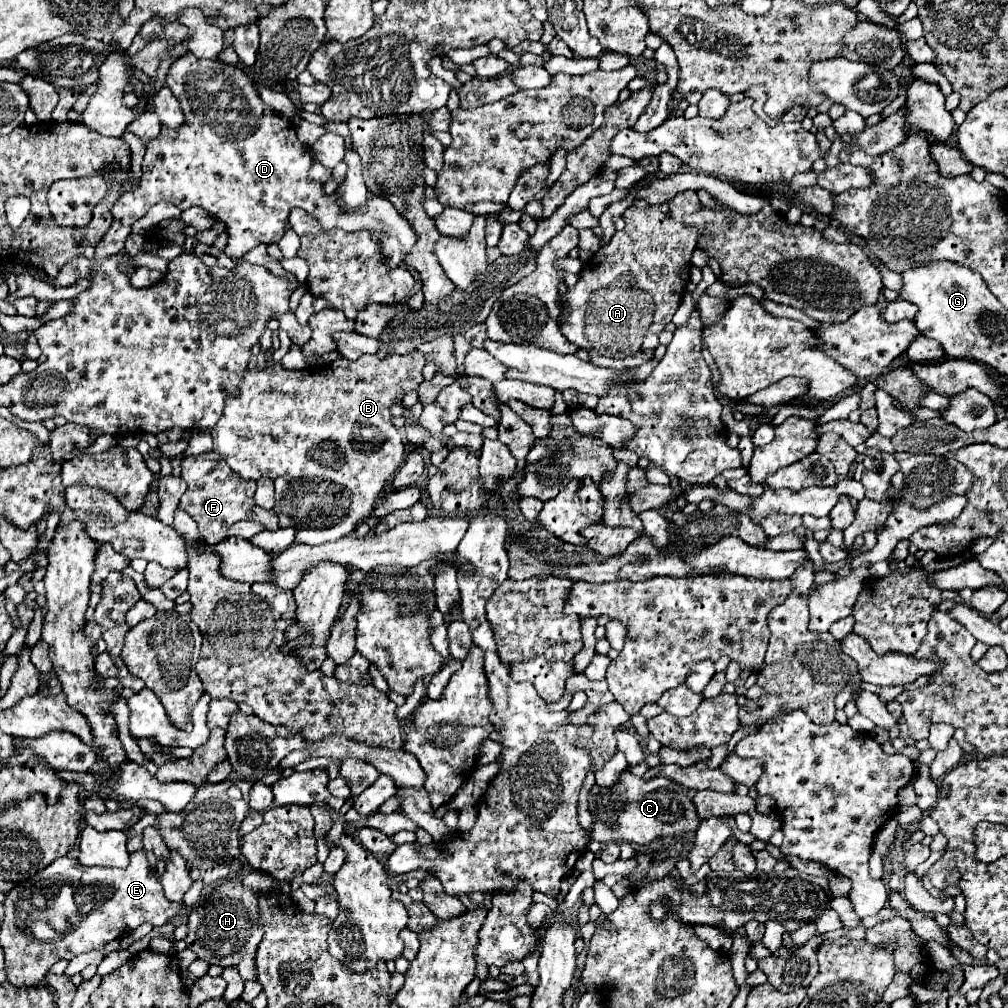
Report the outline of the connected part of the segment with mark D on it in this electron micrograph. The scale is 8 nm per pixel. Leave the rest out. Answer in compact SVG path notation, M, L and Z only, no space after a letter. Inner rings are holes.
M188 51L186 55L176 59L176 63L170 67L166 75L166 85L174 93L174 97L180 101L186 123L178 129L164 127L162 133L148 143L148 151L142 161L142 183L136 191L124 193L110 209L114 221L100 243L95 246L94 259L106 259L122 251L126 237L132 233L132 223L144 217L150 205L160 203L160 201L170 201L180 211L186 211L192 205L200 205L210 215L226 223L228 245L224 253L230 259L244 257L250 249L258 247L260 243L278 243L280 237L284 235L284 221L288 219L290 209L302 207L308 213L312 213L322 223L324 229L340 227L344 231L358 231L358 229L374 231L382 245L382 261L388 261L388 265L394 265L394 267L400 267L404 263L406 253L416 243L416 233L412 225L402 215L398 215L396 207L386 197L370 193L366 207L352 213L344 213L336 205L334 195L324 195L322 185L316 181L310 181L308 177L312 155L298 141L294 125L286 117L274 113L260 99L254 87L254 81L240 67L232 67L232 65L224 65L220 61L208 61L208 59L196 61L196 57L190 55Z

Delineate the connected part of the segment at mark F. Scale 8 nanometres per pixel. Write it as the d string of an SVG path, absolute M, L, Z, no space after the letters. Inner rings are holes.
M210 451L210 453L202 453L202 455L184 457L182 477L187 483L187 490L179 501L179 507L192 515L192 519L198 523L198 531L206 537L206 543L210 543L210 545L220 543L222 539L226 539L228 529L236 521L244 521L244 519L260 521L268 529L278 527L278 517L274 511L256 507L254 481L234 475L234 471L230 471L230 467L220 461L218 453Z

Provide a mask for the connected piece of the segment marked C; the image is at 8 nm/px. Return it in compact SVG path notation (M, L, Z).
M626 767L618 781L612 787L600 787L600 793L590 795L588 811L592 813L592 839L600 843L636 843L644 845L654 839L682 839L686 833L696 831L700 819L696 815L696 807L688 797L688 789L666 779L642 779L632 775L630 767Z

